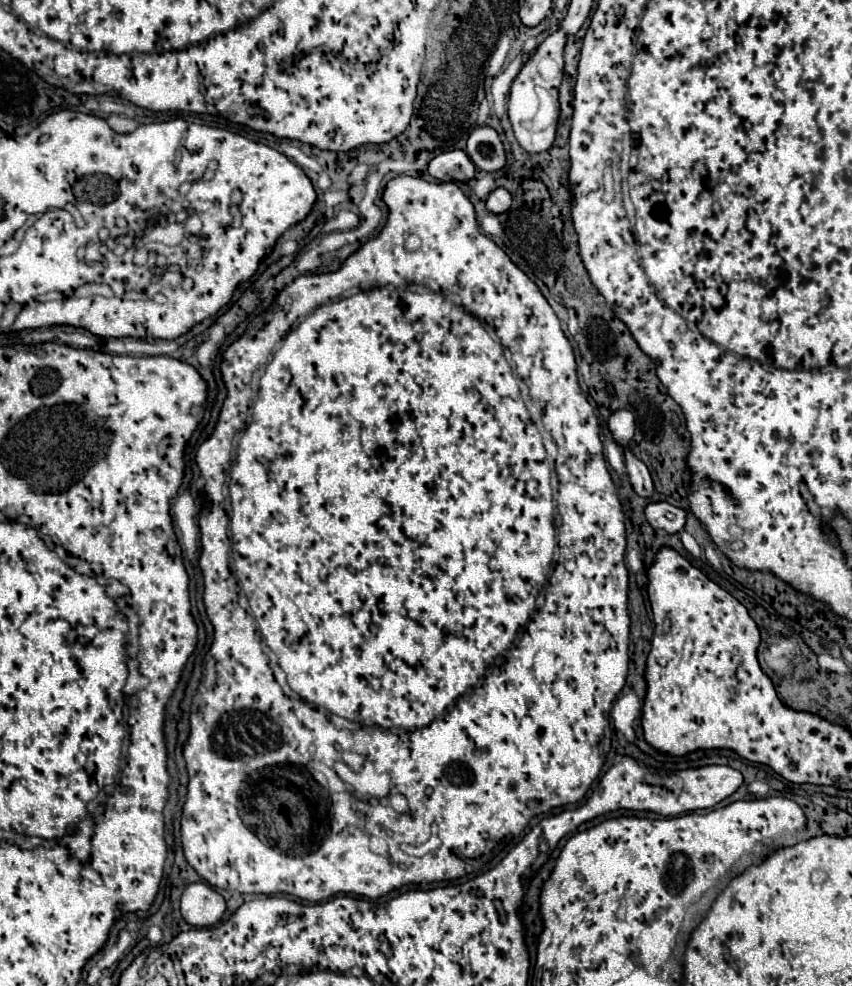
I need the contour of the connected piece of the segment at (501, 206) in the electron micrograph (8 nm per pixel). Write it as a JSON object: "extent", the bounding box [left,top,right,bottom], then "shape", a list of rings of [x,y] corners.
{"extent":[487,187,511,213],"shape":[[[499,187],[499,189],[489,193],[489,197],[487,197],[487,209],[491,213],[505,213],[509,207],[511,207],[511,195],[509,195],[507,189]]]}

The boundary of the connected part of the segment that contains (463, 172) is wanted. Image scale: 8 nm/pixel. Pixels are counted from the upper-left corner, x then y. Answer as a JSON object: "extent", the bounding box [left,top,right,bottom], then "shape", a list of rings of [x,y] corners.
{"extent":[427,149,473,181],"shape":[[[461,149],[443,151],[435,155],[427,167],[427,171],[439,181],[469,181],[473,177],[473,161]]]}

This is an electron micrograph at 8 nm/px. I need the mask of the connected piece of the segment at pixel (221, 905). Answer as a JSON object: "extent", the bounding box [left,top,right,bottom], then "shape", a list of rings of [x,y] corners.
{"extent":[181,883,225,927],"shape":[[[191,883],[181,897],[181,915],[189,925],[213,927],[225,913],[225,899],[205,883]]]}

